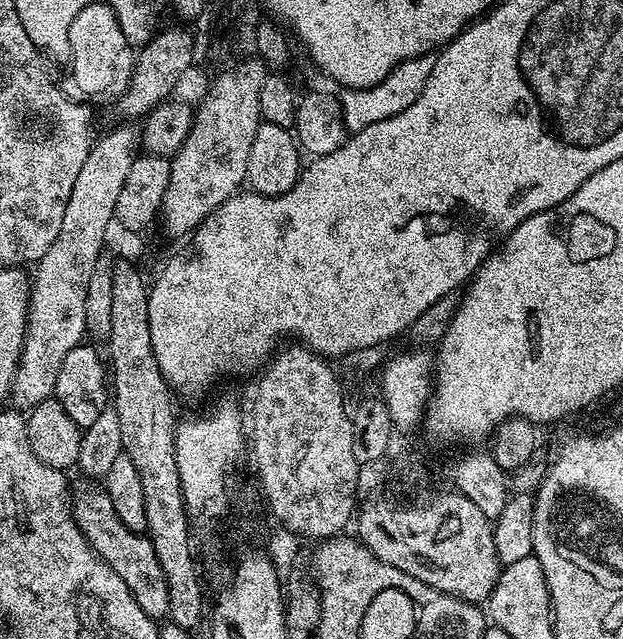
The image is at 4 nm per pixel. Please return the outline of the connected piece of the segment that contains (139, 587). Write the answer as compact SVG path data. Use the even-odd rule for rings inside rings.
M102 489L82 491L72 503L72 519L84 534L89 547L126 581L126 589L136 598L138 605L151 619L163 620L168 615L167 581L159 564L158 554L147 534L131 531L122 525L115 513L113 502Z

